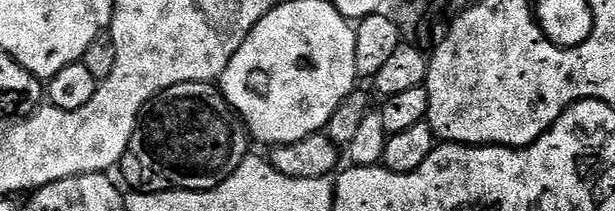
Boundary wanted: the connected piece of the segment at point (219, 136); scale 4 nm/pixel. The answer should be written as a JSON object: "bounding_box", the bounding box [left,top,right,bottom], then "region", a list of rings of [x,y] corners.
{"bounding_box":[124,82,250,192],"region":[[[187,82],[164,90],[148,103],[124,154],[124,178],[144,192],[213,190],[250,153],[250,135],[240,113],[224,99],[219,85]]]}

